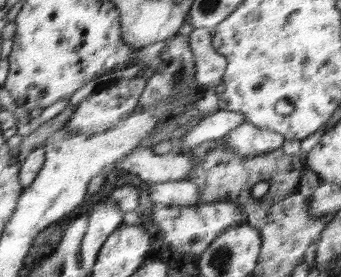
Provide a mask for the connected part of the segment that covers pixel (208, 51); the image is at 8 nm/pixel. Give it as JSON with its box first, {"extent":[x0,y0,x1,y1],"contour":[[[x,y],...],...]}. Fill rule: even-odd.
{"extent":[188,30,227,92],"contour":[[[192,30],[188,44],[196,67],[194,80],[204,88],[204,92],[214,90],[223,83],[222,76],[227,68],[227,59],[213,48],[212,30]]]}

